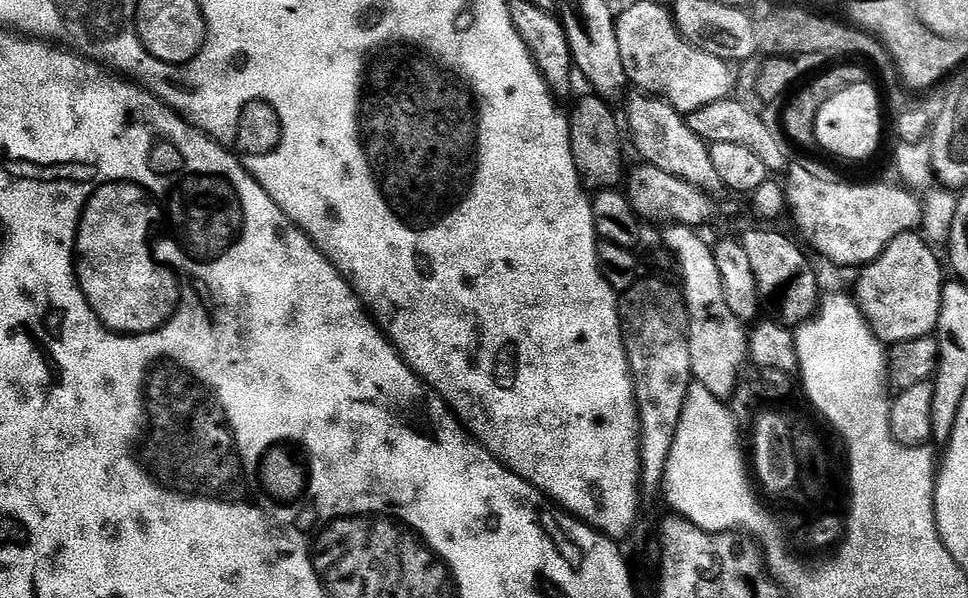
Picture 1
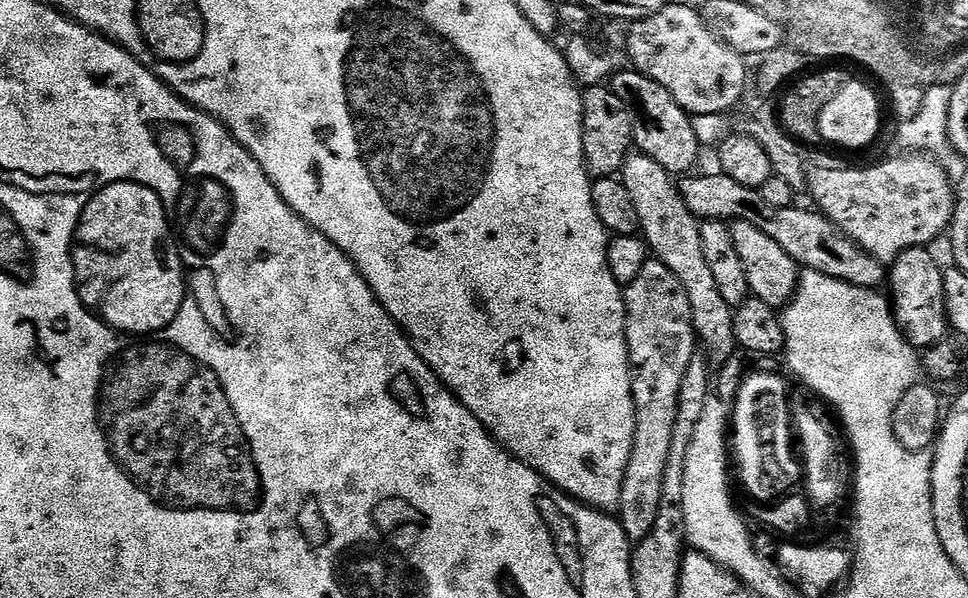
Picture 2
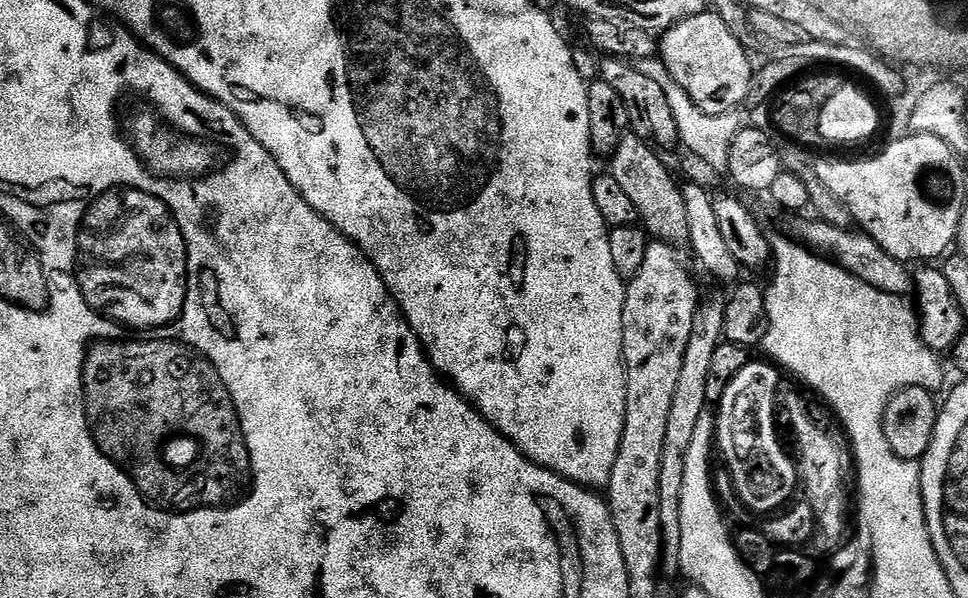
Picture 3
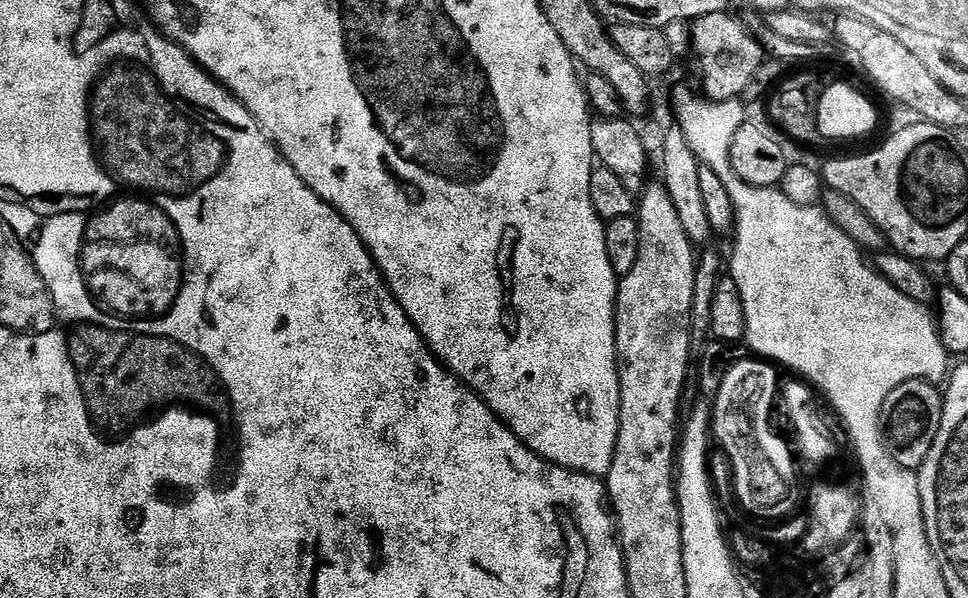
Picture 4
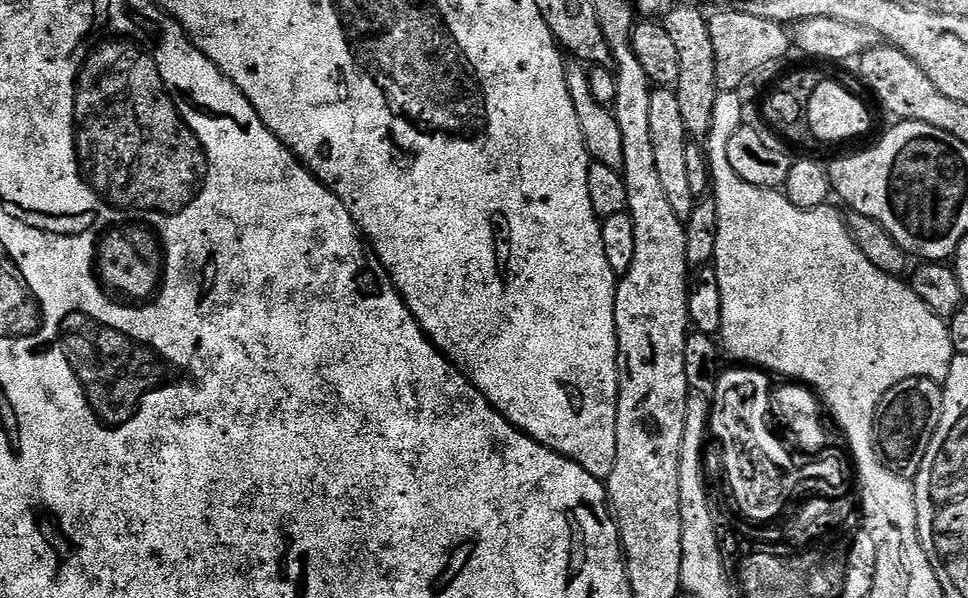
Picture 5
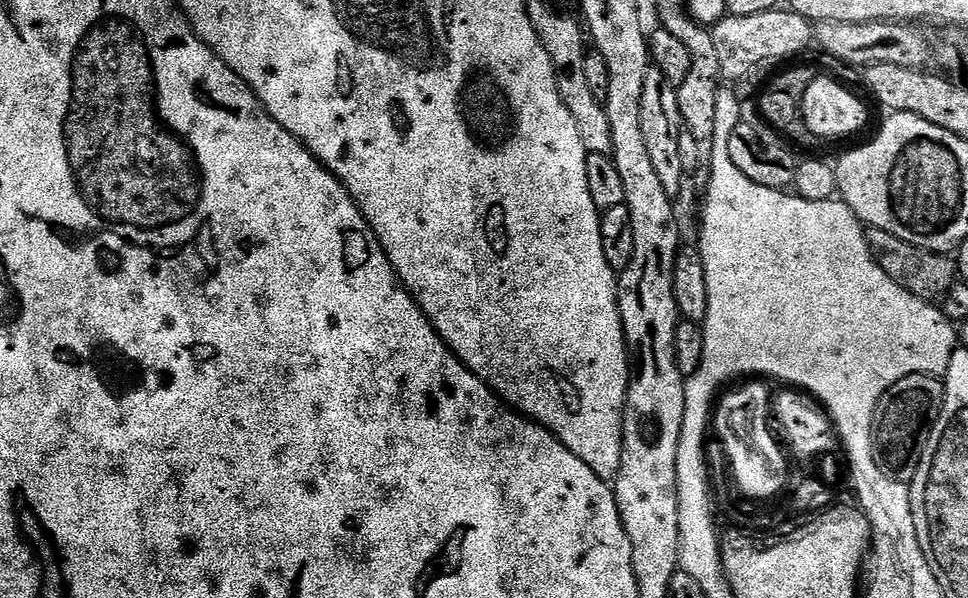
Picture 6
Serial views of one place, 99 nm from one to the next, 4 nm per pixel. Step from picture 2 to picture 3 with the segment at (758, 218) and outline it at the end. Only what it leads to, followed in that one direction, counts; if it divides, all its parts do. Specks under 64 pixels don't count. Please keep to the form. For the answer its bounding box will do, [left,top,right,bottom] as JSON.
[795,218,914,298]

